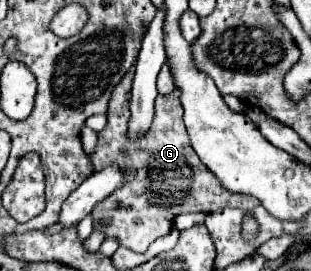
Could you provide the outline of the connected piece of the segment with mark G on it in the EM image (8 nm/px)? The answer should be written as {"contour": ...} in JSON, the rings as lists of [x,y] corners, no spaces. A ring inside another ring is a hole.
{"contour":[[[131,65],[123,79],[115,85],[107,107],[107,127],[97,133],[95,151],[89,155],[93,171],[105,169],[105,165],[119,165],[125,173],[123,185],[93,207],[93,227],[103,227],[105,239],[117,239],[119,245],[143,253],[155,239],[169,235],[179,213],[217,211],[225,207],[257,207],[259,201],[255,197],[235,195],[221,189],[217,177],[199,161],[187,137],[183,105],[179,99],[181,91],[177,87],[169,95],[157,95],[155,119],[149,131],[139,139],[129,139],[129,89],[133,73],[135,65]]]}

